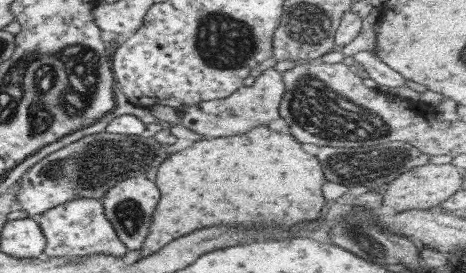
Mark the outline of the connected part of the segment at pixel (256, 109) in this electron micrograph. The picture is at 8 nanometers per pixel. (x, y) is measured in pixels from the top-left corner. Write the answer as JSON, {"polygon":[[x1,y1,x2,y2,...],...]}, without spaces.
{"polygon":[[266,68,254,78,251,85,240,86,229,97,202,101,184,109,180,123,204,138,228,137,250,131,258,125,267,125,278,119,279,106,285,87,282,74,274,68]]}

